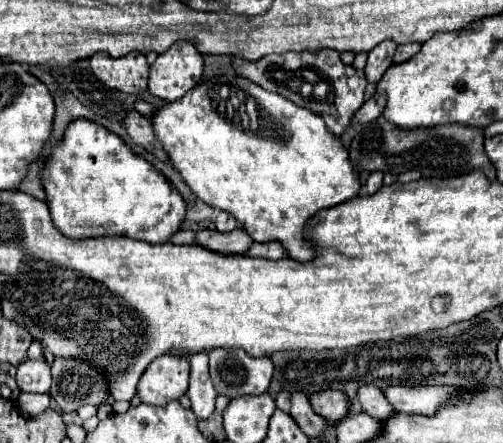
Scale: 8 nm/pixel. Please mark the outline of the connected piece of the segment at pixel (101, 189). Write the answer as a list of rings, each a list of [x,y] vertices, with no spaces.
[[[74,121],[68,125],[62,143],[52,149],[42,181],[54,225],[72,239],[126,235],[146,243],[168,243],[170,237],[180,231],[186,217],[184,199],[170,187],[164,175],[158,173],[146,159],[132,153],[118,135],[90,121]]]

